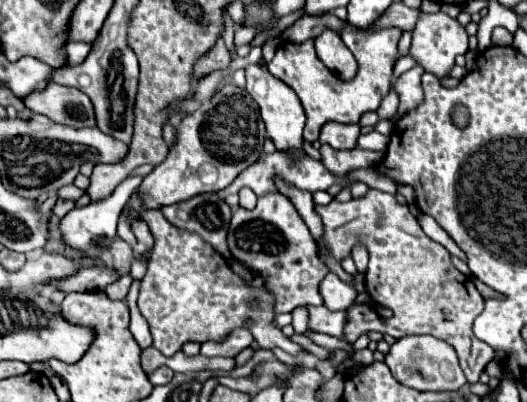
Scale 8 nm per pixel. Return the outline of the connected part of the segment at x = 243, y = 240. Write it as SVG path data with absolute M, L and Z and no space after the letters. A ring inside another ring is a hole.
M269 193L257 201L255 209L235 207L227 245L237 261L263 277L265 289L273 293L275 313L291 313L299 305L321 305L319 283L329 269L319 257L317 243L289 197Z

